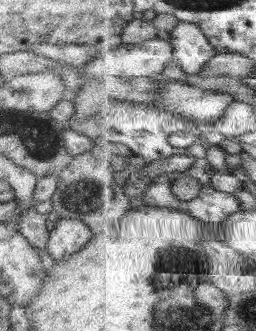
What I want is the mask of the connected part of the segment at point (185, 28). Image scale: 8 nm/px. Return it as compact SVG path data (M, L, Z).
M181 21L169 34L182 75L200 76L204 67L218 54L218 49L198 25Z

